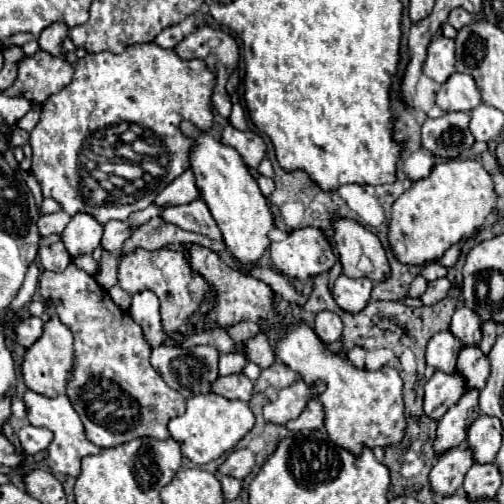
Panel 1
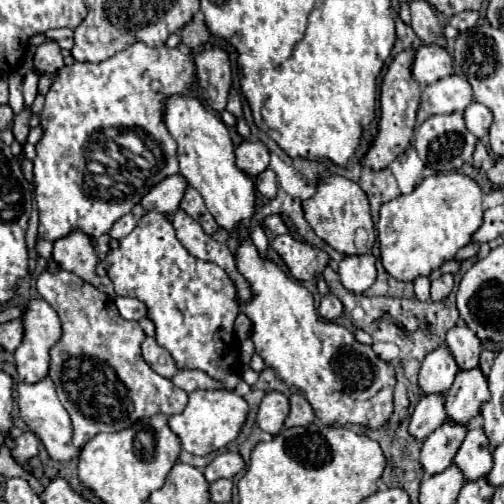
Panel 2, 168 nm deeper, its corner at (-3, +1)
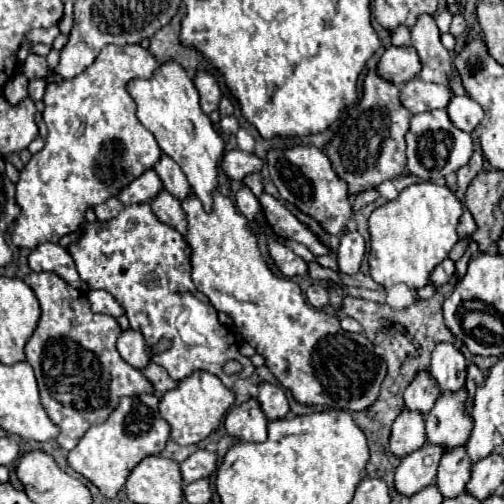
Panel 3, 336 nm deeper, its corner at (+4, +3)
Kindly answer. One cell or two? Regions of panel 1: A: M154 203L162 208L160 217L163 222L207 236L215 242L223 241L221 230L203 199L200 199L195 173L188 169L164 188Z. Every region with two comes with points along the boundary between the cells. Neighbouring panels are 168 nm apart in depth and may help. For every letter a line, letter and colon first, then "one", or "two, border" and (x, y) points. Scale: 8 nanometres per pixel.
A: two, border (199, 199), (193, 199), (188, 203), (180, 205), (165, 206), (162, 209)

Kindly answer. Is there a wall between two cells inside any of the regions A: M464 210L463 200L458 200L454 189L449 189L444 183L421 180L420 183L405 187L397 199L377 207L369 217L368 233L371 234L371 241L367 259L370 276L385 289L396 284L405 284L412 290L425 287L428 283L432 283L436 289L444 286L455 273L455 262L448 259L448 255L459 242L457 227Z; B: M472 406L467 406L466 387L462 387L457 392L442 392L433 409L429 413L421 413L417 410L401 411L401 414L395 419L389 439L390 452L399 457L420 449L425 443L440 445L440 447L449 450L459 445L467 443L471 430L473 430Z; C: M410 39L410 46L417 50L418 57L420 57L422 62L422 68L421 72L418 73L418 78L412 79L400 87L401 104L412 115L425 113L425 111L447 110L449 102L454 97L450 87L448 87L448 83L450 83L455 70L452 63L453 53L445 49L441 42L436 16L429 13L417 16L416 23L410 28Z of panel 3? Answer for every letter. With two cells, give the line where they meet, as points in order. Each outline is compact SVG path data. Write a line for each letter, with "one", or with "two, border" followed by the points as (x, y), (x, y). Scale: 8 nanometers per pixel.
A: two, border (447, 258), (429, 274), (430, 282)
B: two, border (426, 414), (424, 421), (425, 439), (427, 441)
C: two, border (417, 78), (432, 81), (447, 85)

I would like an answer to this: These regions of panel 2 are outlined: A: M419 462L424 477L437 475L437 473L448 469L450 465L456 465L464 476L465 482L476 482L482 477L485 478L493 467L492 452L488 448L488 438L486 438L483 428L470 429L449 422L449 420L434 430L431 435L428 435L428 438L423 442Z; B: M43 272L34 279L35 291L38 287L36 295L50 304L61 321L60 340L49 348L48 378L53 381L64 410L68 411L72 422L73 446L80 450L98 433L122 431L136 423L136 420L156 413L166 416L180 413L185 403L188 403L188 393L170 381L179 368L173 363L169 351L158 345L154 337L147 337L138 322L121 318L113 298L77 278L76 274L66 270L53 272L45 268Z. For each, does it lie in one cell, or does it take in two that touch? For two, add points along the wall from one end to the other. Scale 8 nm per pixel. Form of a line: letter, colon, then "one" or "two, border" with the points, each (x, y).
A: two, border (467, 428), (465, 437), (453, 456), (453, 464)
B: two, border (146, 336), (140, 344), (140, 353), (143, 360), (155, 372), (169, 379)

